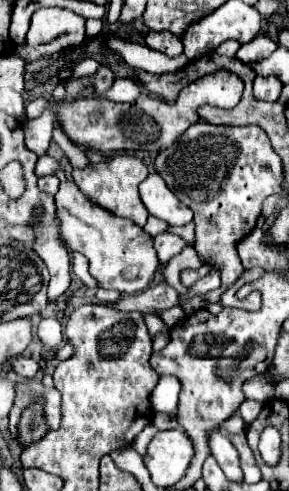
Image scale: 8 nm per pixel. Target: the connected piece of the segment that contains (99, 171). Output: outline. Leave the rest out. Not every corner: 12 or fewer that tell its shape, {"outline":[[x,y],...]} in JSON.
{"outline":[[128,153],[74,167],[72,179],[100,207],[140,227],[146,165]]}

